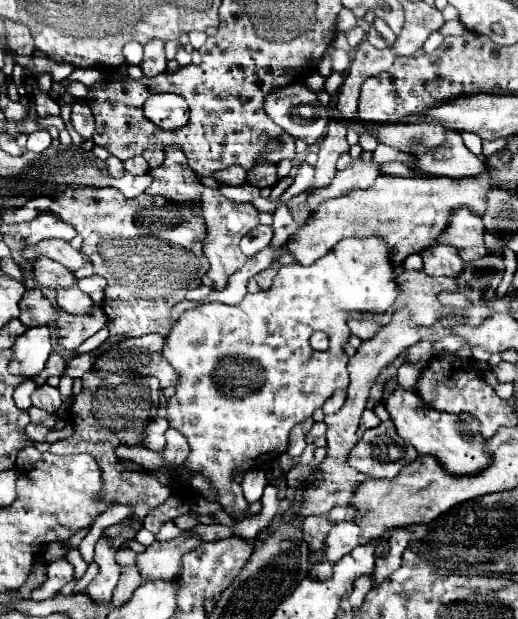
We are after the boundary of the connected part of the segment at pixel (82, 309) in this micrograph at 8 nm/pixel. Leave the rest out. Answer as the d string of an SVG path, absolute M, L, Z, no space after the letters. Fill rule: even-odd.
M77 285L71 289L57 289L57 305L61 305L61 309L71 315L85 315L93 309L91 297L85 295Z

